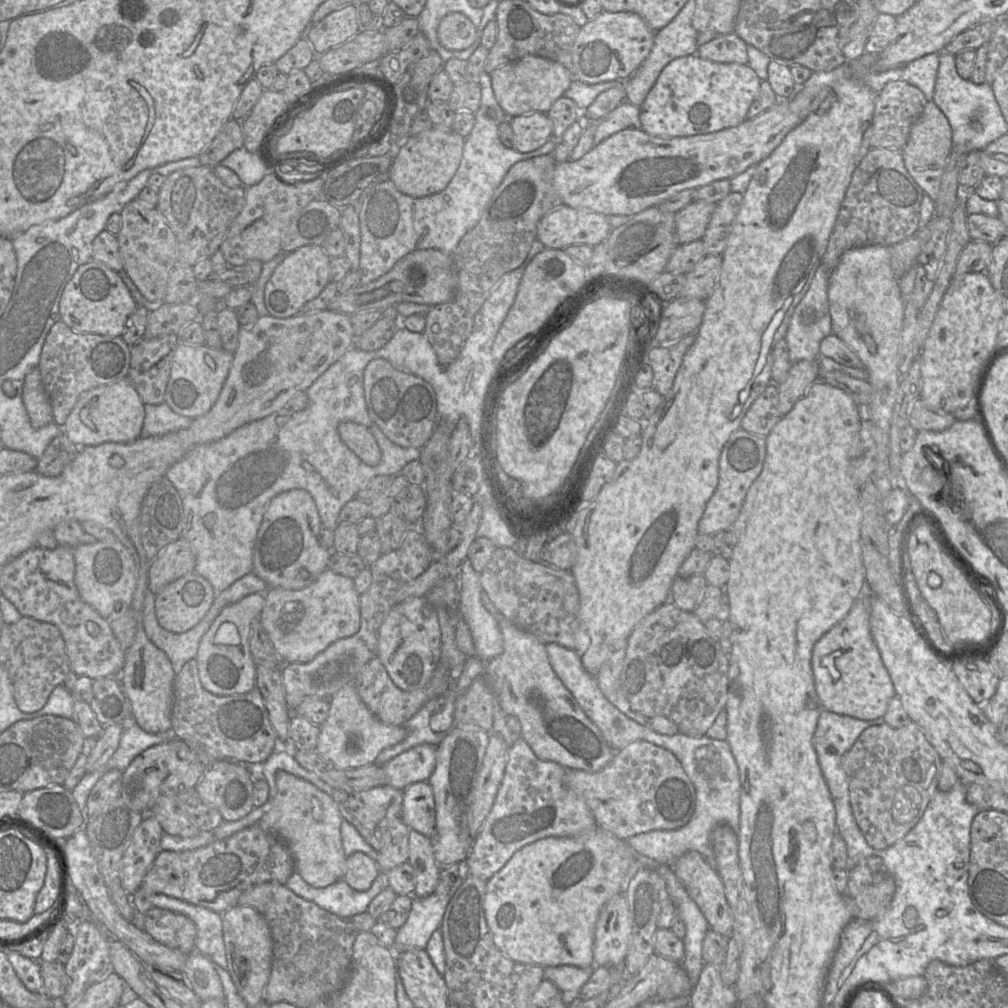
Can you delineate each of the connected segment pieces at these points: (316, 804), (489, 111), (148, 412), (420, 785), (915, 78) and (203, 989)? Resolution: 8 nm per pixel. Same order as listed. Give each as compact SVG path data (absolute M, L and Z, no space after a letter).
M278 771L275 779L277 793L271 809L259 820L259 827L286 843L295 862L295 871L310 886L324 888L343 879L347 858L340 835L343 818L331 795L285 771Z
M481 72L480 88L481 104L475 113L473 129L465 138L459 167L444 190L415 198L403 194L388 180L377 184L366 196L360 196L361 244L357 271L362 285L387 273L398 260L414 250L434 248L452 254L461 238L478 223L495 190L514 164L553 154L557 144L555 139L550 139L539 149L527 153L504 146L499 138L498 127L506 121L507 114L495 98L490 74Z
M165 402L145 404L145 418L140 437L160 436L188 428L196 418L176 413Z
M415 782L403 790L401 819L410 829L432 836L435 827L435 802L428 782Z
M929 53L910 63L885 71L878 72L881 77L887 78L884 85L890 81L906 81L918 87L927 101L934 101L934 89L940 63L939 53Z
M193 951L186 959L182 974L198 998L225 1001L224 990L213 962L204 954Z

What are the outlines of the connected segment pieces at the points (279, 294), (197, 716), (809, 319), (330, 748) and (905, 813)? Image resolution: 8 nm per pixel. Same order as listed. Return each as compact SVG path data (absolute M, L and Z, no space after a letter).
M306 245L288 253L266 284L265 303L270 315L287 318L299 314L304 305L316 298L332 281L330 259L321 245Z
M195 659L186 662L175 676L171 724L175 736L180 740L197 741L217 751L221 757L242 764L261 764L275 751L276 747L276 733L271 725L263 697L258 688L255 687L250 692L241 695L214 695L202 686Z
M821 263L815 272L812 283L802 300L795 308L789 322L785 340L789 348L791 363L800 360L818 360L820 357L820 343L832 334L831 314L828 299L828 287L832 270Z
M354 683L343 686L329 703L328 717L320 726L316 751L337 768L354 769L372 764L383 749L400 743L407 734L404 725L381 722L362 702Z
M912 721L900 728L893 728L886 723L870 726L861 733L842 757L842 767L848 776L853 815L872 848L884 850L892 846L919 822L930 800L938 791L941 765L939 754Z

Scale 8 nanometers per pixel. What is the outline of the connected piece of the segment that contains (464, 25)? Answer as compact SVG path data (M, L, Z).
M452 12L441 20L437 36L445 49L461 51L474 44L477 39L477 27L464 14Z

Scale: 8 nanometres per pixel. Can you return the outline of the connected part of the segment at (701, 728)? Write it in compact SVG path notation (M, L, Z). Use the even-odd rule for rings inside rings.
M667 601L657 609L646 615L633 629L628 638L626 654L620 675L621 689L631 707L648 719L664 716L674 722L679 733L688 736L703 736L713 725L717 715L725 709L728 698L728 670L729 656L722 650L719 641L714 641L707 633L704 623L691 611L678 608L672 601Z

